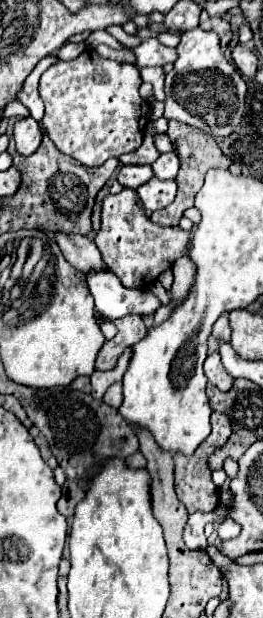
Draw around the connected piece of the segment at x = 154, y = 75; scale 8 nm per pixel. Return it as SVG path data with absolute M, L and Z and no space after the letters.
M159 67L143 69L143 71L141 71L141 79L153 85L153 95L155 95L157 101L163 101L163 99L165 99L165 93L163 93L163 79L165 79L165 73L163 73L163 69L159 69Z

